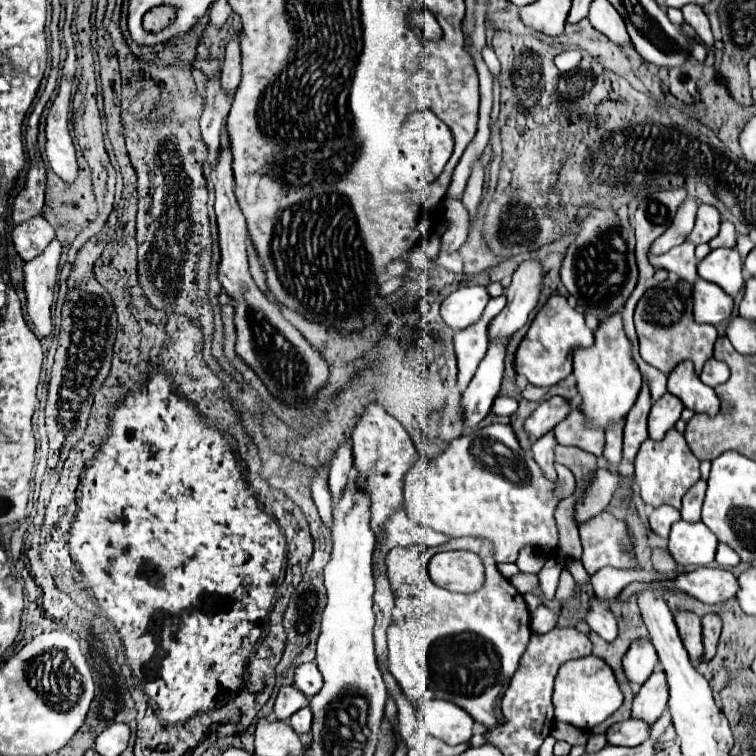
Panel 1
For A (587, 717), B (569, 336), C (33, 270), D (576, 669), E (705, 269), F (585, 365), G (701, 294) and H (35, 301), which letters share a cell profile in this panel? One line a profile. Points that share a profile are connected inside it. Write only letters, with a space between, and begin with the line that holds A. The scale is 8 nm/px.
A D
B
C H
E
F
G

